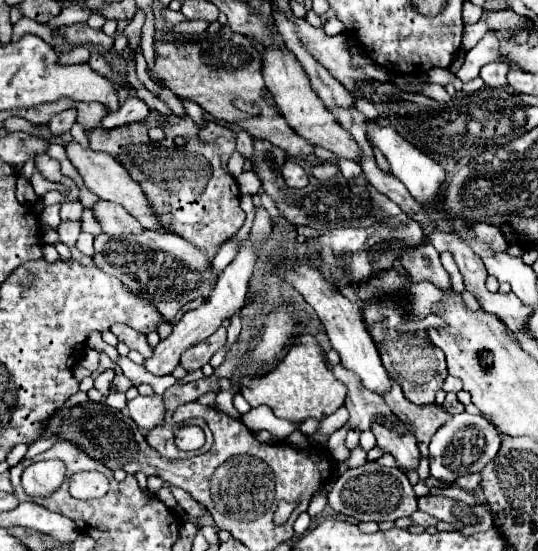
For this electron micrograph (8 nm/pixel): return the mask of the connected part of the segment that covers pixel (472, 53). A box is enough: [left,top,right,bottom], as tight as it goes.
[457,30,519,82]

